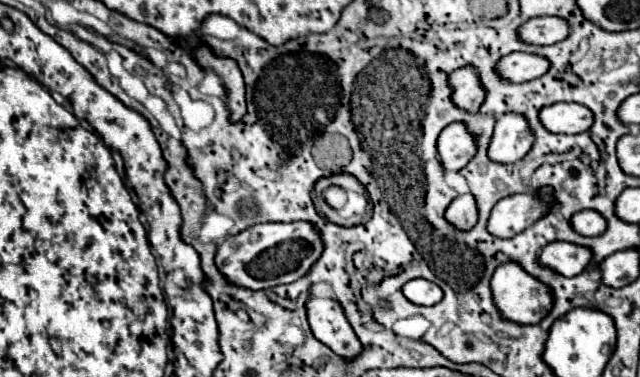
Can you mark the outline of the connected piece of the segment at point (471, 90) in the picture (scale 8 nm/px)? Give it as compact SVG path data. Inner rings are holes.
M469 68L455 70L449 76L449 88L451 88L451 100L457 108L471 114L479 112L479 106L485 100L485 92L481 90L479 78L473 70Z

